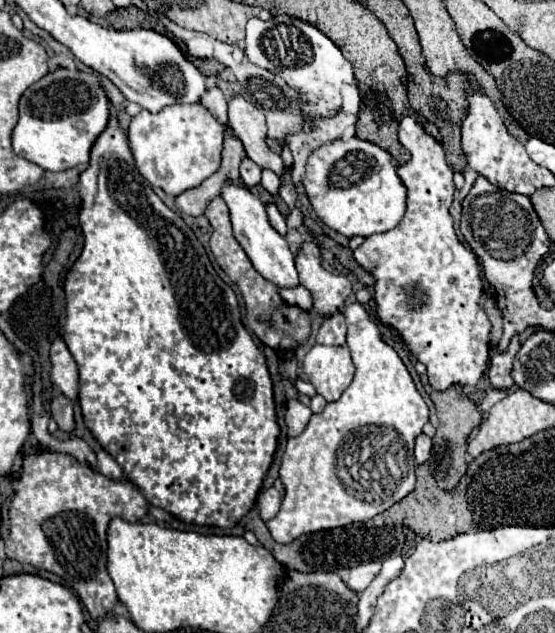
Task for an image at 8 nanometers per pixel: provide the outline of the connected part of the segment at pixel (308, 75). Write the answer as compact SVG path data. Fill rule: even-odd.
M273 16L267 22L251 18L247 22L245 44L245 54L253 64L281 76L293 90L301 94L313 94L317 98L315 110L301 110L305 132L311 130L313 118L329 118L337 114L337 110L341 108L341 88L355 82L353 68L343 58L341 50L321 30L297 18Z

